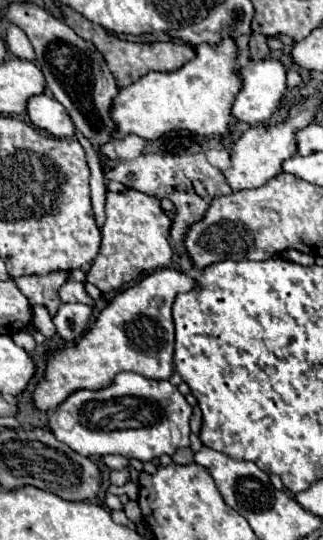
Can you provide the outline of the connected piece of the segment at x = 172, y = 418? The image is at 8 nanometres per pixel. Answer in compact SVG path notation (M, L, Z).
M121 372L115 380L101 390L75 390L67 400L49 414L49 428L55 438L67 444L81 456L107 456L121 454L127 458L137 458L141 462L159 458L161 454L173 454L181 446L189 446L189 416L191 406L179 394L179 390L167 380L151 380L135 372Z

